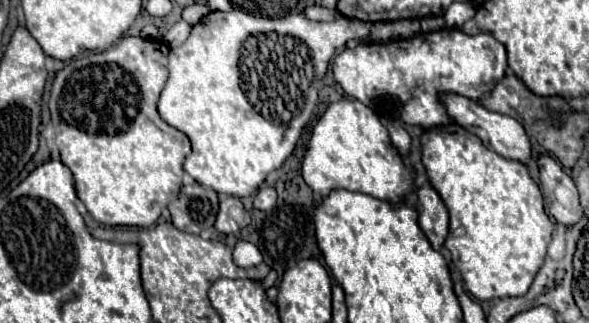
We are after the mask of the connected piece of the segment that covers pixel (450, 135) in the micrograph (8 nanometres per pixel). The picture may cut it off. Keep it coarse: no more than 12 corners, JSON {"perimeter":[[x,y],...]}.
{"perimeter":[[424,131],[444,245],[478,301],[524,295],[554,223],[526,165]]}

